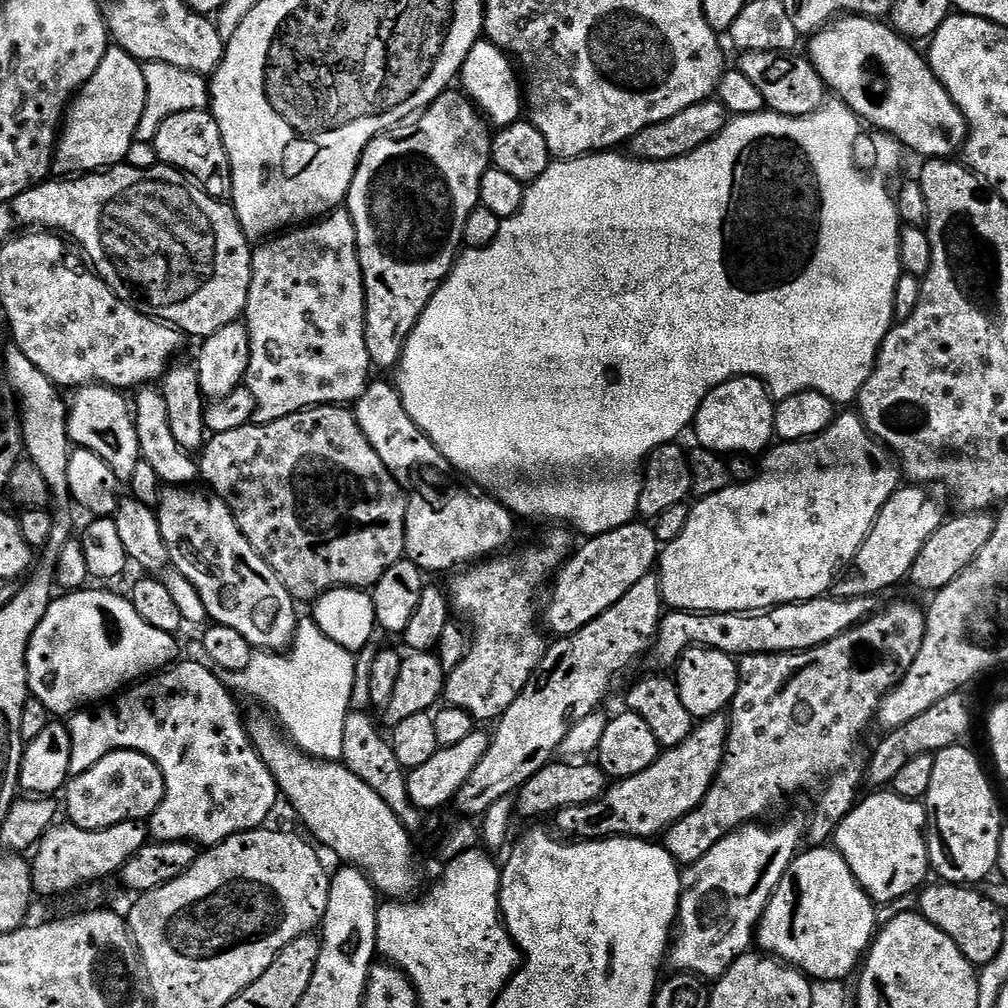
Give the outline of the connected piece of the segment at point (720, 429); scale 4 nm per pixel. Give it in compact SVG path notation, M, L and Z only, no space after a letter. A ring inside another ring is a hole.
M738 376L725 384L719 384L706 394L696 412L695 443L701 448L721 454L753 454L752 452L760 451L763 453L773 443L776 434L775 413L774 397L763 382L754 376Z

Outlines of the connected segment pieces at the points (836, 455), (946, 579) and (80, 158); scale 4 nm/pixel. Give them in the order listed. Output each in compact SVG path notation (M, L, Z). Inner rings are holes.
M856 410L841 411L827 430L817 436L811 436L808 440L777 443L767 453L767 456L768 469L765 472L763 469L750 480L733 483L731 486L723 488L718 494L710 494L697 499L696 505L694 503L691 505L688 521L682 534L678 534L678 538L674 538L674 542L663 545L658 561L658 575L662 598L669 609L677 612L746 612L755 614L769 608L779 608L781 604L800 604L804 600L821 599L827 593L824 591L828 587L829 591L837 583L838 571L836 572L836 568L843 569L856 559L858 550L870 534L882 506L886 506L888 499L896 493L896 489L902 484L902 472L897 461L875 436L869 434L864 419Z
M987 511L956 515L960 516L953 520L952 517L945 519L936 533L928 539L926 546L922 546L918 558L914 558L910 573L911 583L916 583L922 591L928 592L927 594L935 594L950 586L950 582L954 582L954 578L958 578L958 574L962 574L962 570L966 570L966 566L974 562L974 558L978 558L982 546L986 546L990 534L994 532L996 522Z
M109 47L102 62L98 62L98 70L94 70L92 77L72 97L66 109L54 149L52 172L60 178L72 178L77 174L91 174L125 163L130 146L137 140L136 131L138 122L142 122L142 110L146 110L146 78L141 61L121 48Z

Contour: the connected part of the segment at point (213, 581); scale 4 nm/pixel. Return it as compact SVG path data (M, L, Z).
M168 486L161 491L156 513L171 567L181 572L192 583L194 590L198 590L198 598L208 611L208 620L212 624L230 626L230 630L238 630L238 634L242 634L242 638L246 638L246 642L250 642L253 649L283 653L291 648L296 638L297 601L293 600L286 586L282 586L278 574L274 574L274 570L266 566L266 562L256 553L254 546L246 542L242 530L238 529L237 520L219 496L202 494L196 490L186 486Z

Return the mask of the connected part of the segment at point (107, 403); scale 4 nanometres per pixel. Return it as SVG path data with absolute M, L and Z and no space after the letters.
M86 384L77 387L71 395L73 396L70 396L68 405L69 441L77 448L85 448L94 454L98 454L98 458L102 458L102 462L106 462L106 466L110 466L110 470L114 470L117 478L126 482L134 474L134 466L138 466L141 459L134 412L129 401L128 404L124 401L125 393L115 388L109 388L107 384Z

